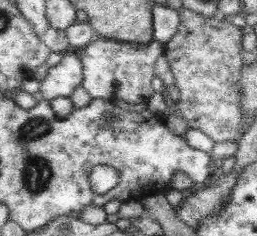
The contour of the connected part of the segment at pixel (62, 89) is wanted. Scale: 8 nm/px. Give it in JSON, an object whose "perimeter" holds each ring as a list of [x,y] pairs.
{"perimeter":[[[71,51],[65,52],[59,63],[48,69],[48,74],[40,82],[43,98],[49,101],[58,97],[72,96],[72,92],[82,86],[85,77],[81,57]]]}

